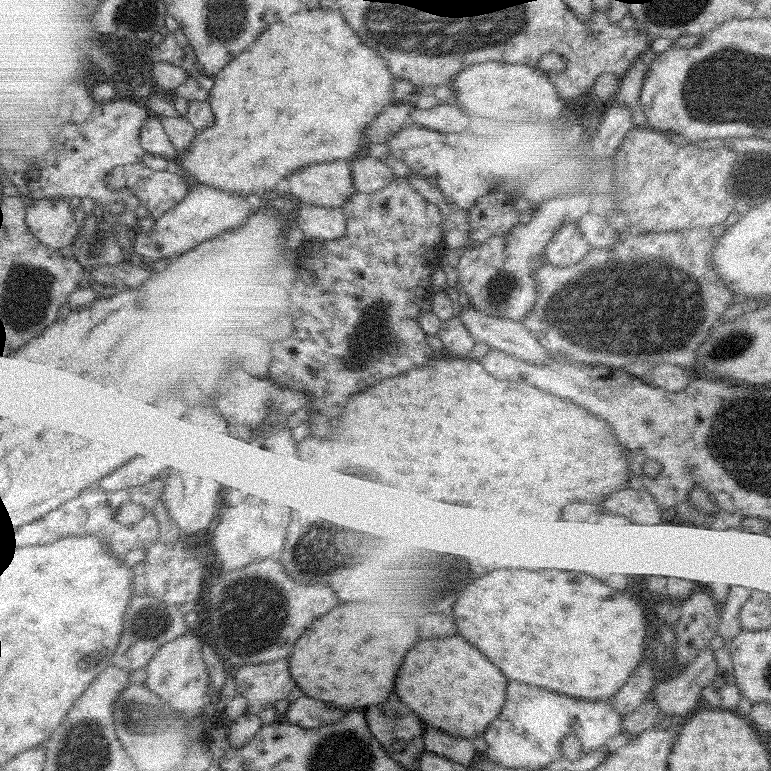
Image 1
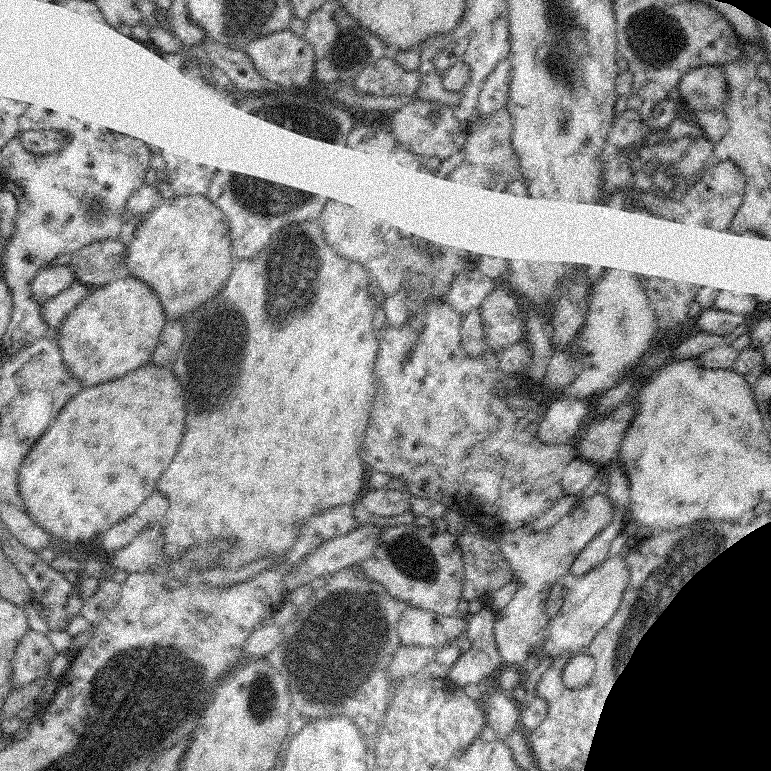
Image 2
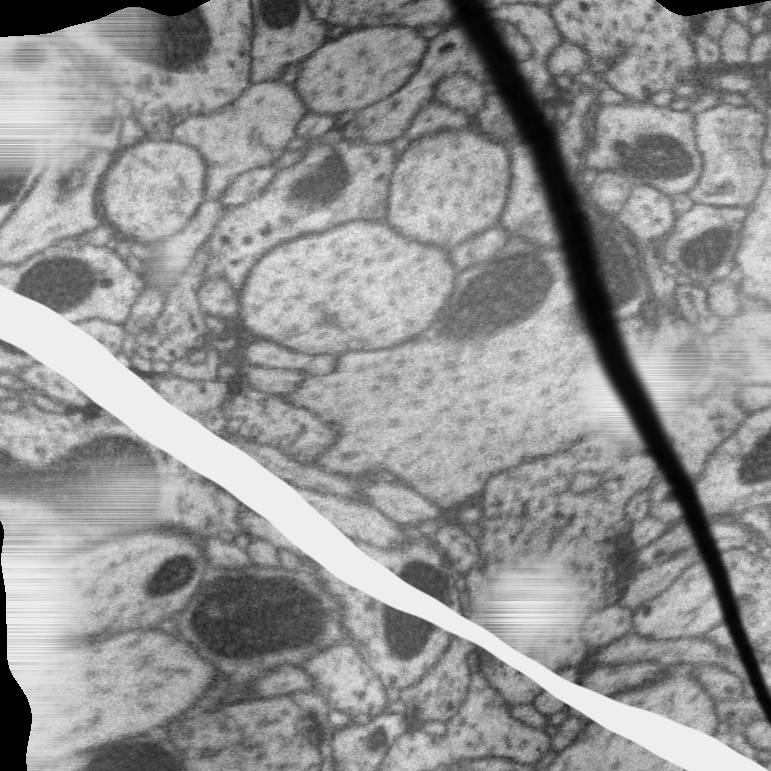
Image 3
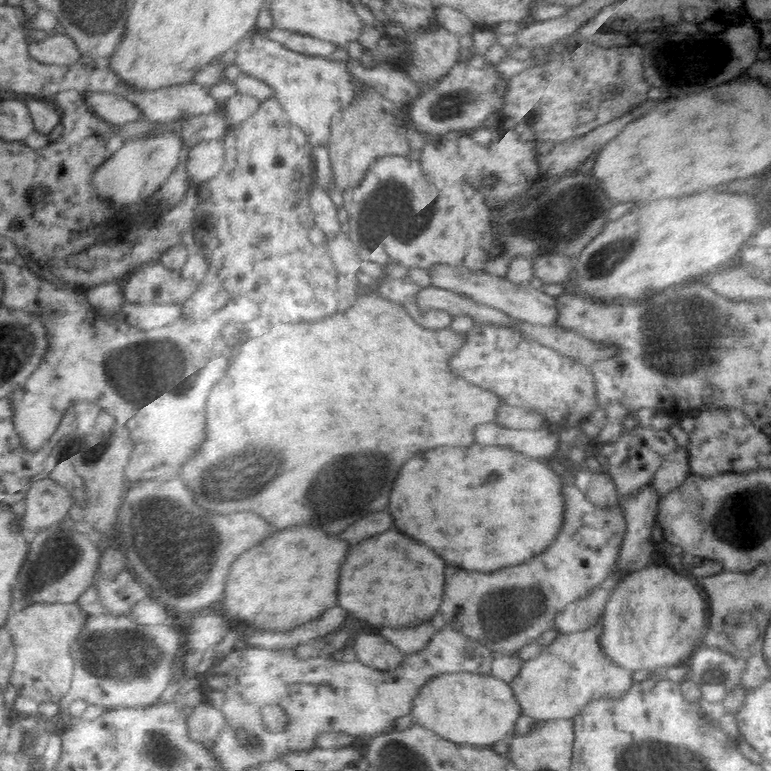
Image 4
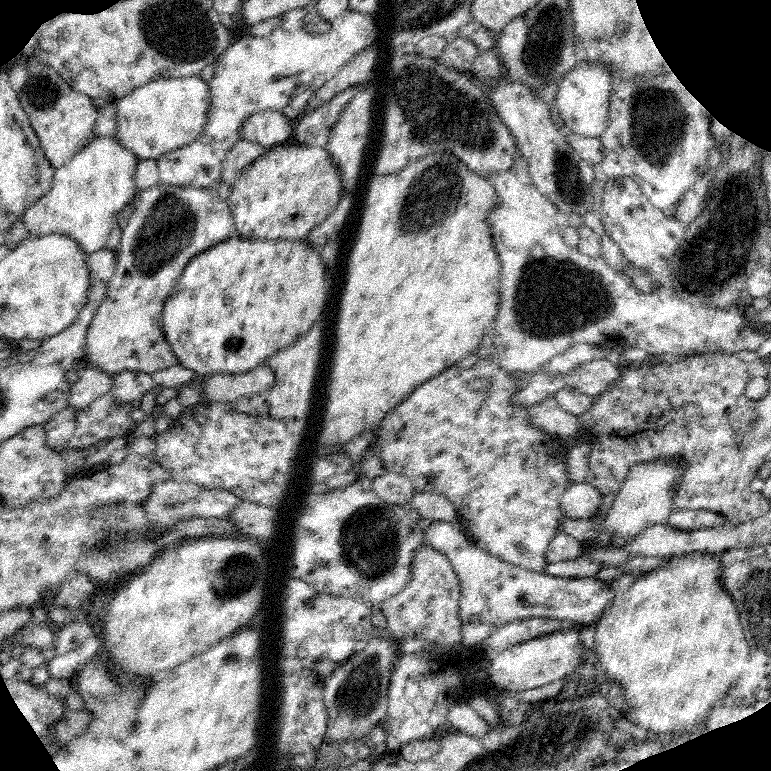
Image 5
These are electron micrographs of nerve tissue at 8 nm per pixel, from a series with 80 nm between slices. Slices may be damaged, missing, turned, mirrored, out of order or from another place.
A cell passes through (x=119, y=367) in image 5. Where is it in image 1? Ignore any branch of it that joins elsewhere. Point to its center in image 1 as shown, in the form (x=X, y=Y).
(x=531, y=732)

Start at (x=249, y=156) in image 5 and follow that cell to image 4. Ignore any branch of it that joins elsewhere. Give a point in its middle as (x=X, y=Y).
(x=410, y=640)

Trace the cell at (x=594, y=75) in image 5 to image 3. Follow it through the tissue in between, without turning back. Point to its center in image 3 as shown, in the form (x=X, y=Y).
(x=723, y=299)

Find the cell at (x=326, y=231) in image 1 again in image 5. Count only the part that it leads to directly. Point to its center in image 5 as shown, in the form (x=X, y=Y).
(x=580, y=500)

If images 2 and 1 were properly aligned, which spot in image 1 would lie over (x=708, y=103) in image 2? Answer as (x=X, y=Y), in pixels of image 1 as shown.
(x=65, y=221)

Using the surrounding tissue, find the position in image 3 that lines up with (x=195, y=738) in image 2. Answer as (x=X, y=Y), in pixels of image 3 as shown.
(x=96, y=550)

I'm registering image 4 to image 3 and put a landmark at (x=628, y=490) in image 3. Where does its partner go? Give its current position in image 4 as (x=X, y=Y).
(x=195, y=297)

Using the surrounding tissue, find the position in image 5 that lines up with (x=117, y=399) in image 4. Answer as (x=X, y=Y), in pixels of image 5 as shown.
(x=572, y=262)

